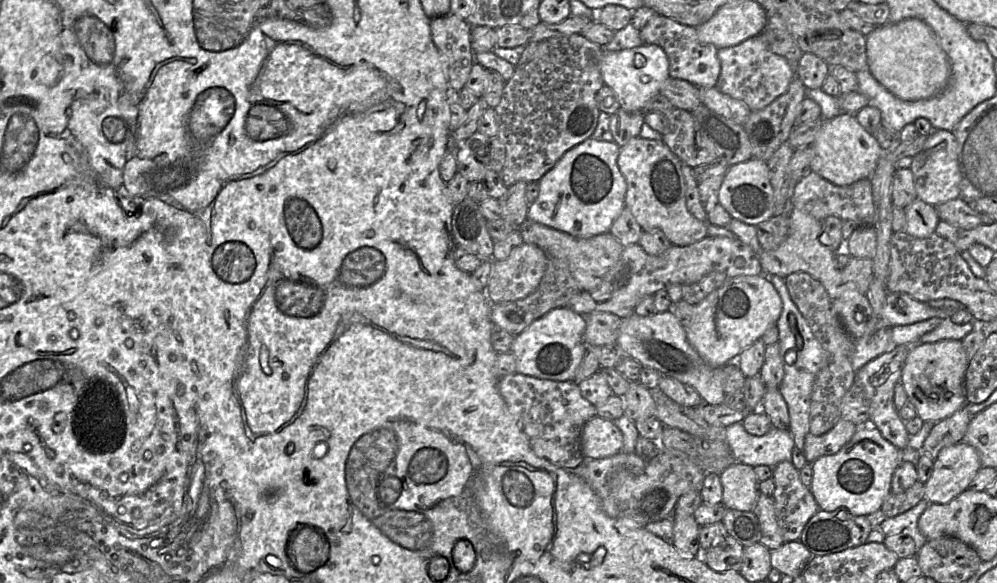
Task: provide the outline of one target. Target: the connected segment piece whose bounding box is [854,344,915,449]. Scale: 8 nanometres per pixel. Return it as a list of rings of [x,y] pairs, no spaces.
[[[915,344],[898,345],[892,351],[883,353],[865,364],[855,375],[854,383],[859,384],[868,401],[871,425],[875,425],[881,435],[898,449],[908,446],[909,433],[905,428],[905,422],[899,417],[898,410],[895,408],[894,388],[901,381],[906,357],[914,346]]]

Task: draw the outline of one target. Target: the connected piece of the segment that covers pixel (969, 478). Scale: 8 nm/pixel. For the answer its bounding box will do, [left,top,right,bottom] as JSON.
[924,441,981,504]

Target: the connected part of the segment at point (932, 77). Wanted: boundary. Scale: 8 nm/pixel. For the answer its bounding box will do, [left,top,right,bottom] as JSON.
[866,18,951,101]

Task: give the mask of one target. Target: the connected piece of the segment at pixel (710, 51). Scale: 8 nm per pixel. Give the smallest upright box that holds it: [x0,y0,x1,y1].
[640,14,721,87]

